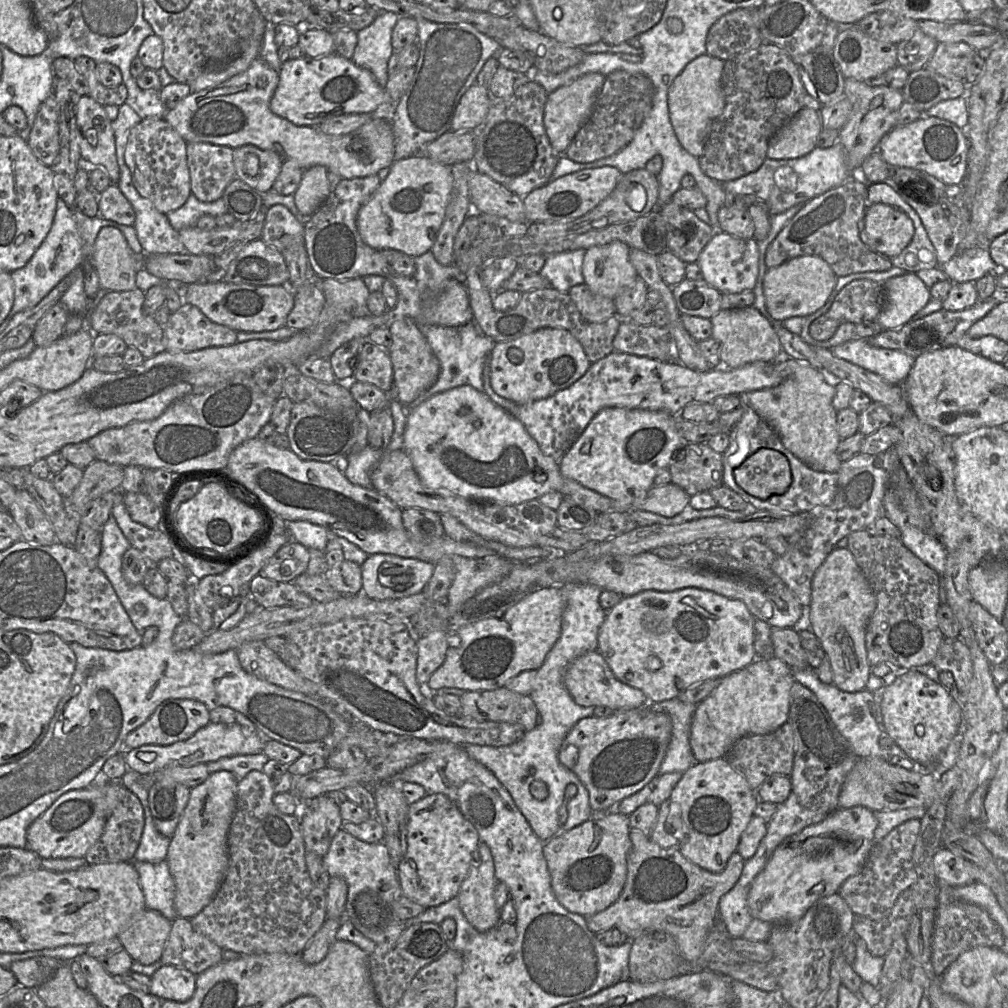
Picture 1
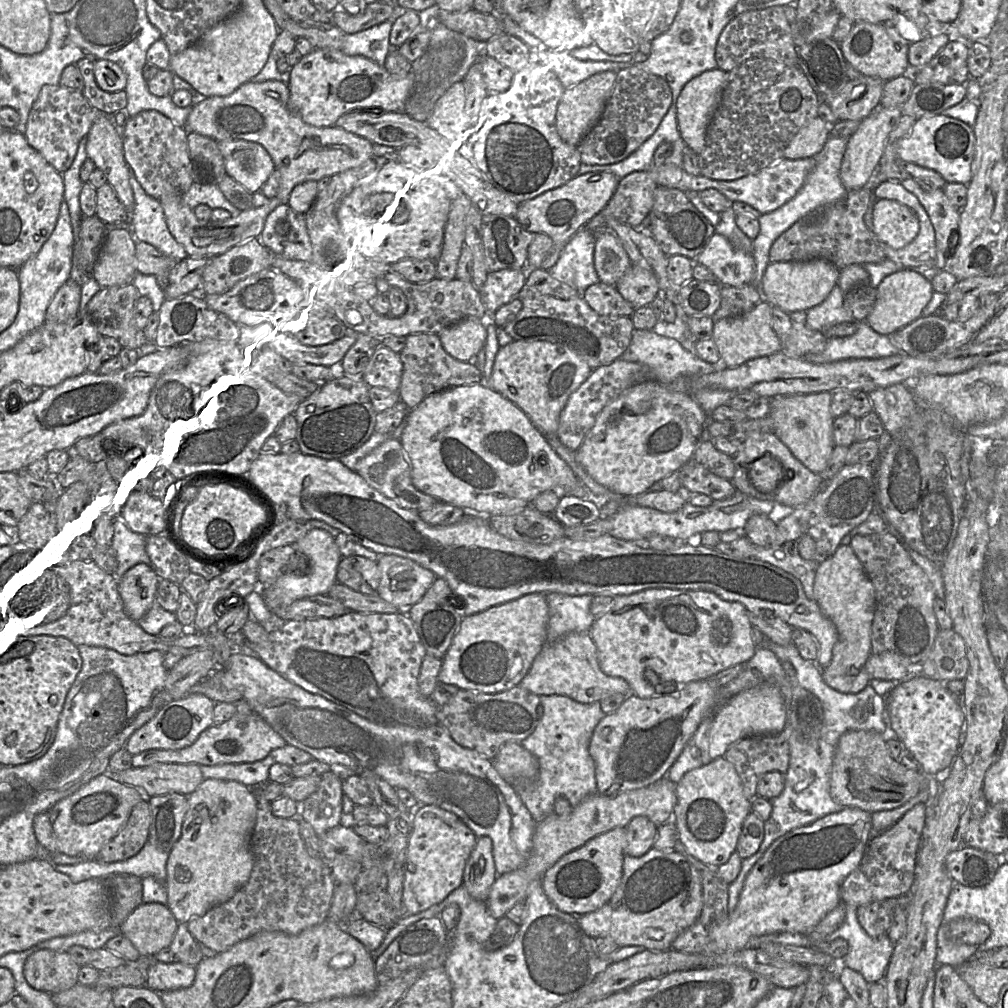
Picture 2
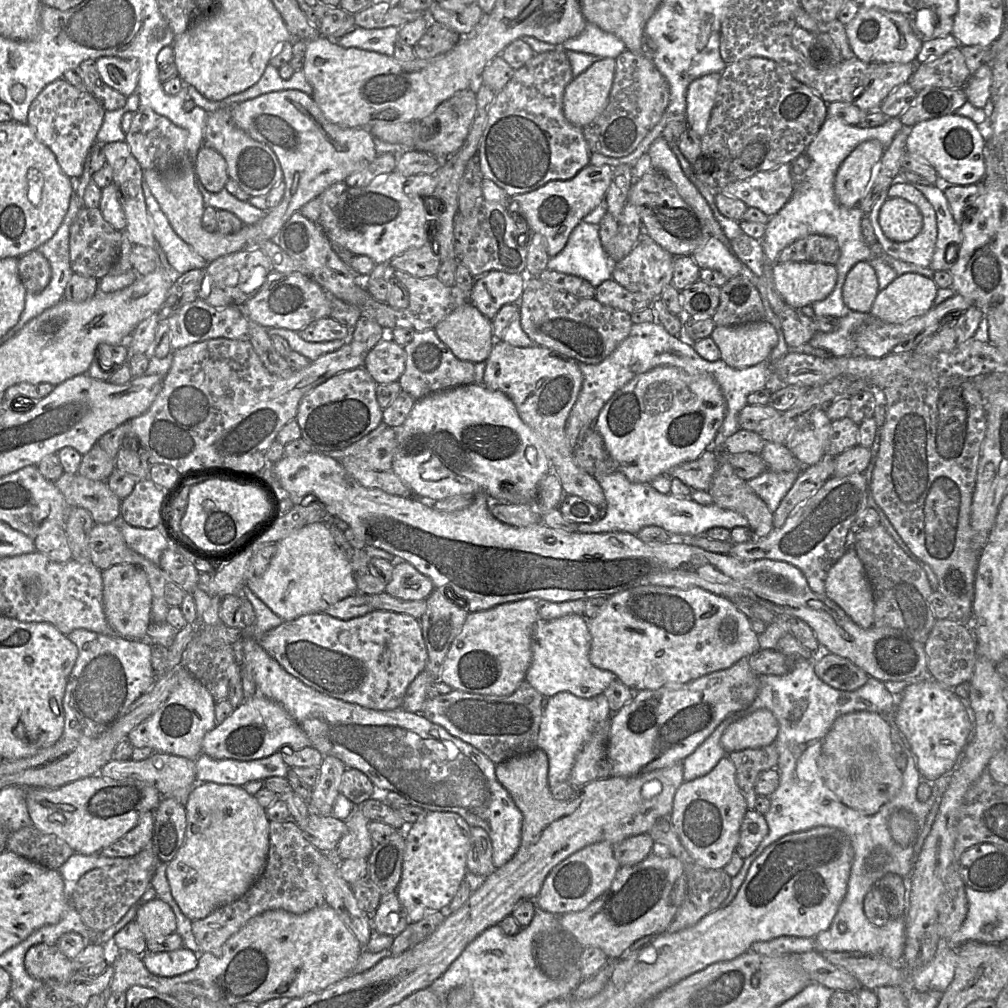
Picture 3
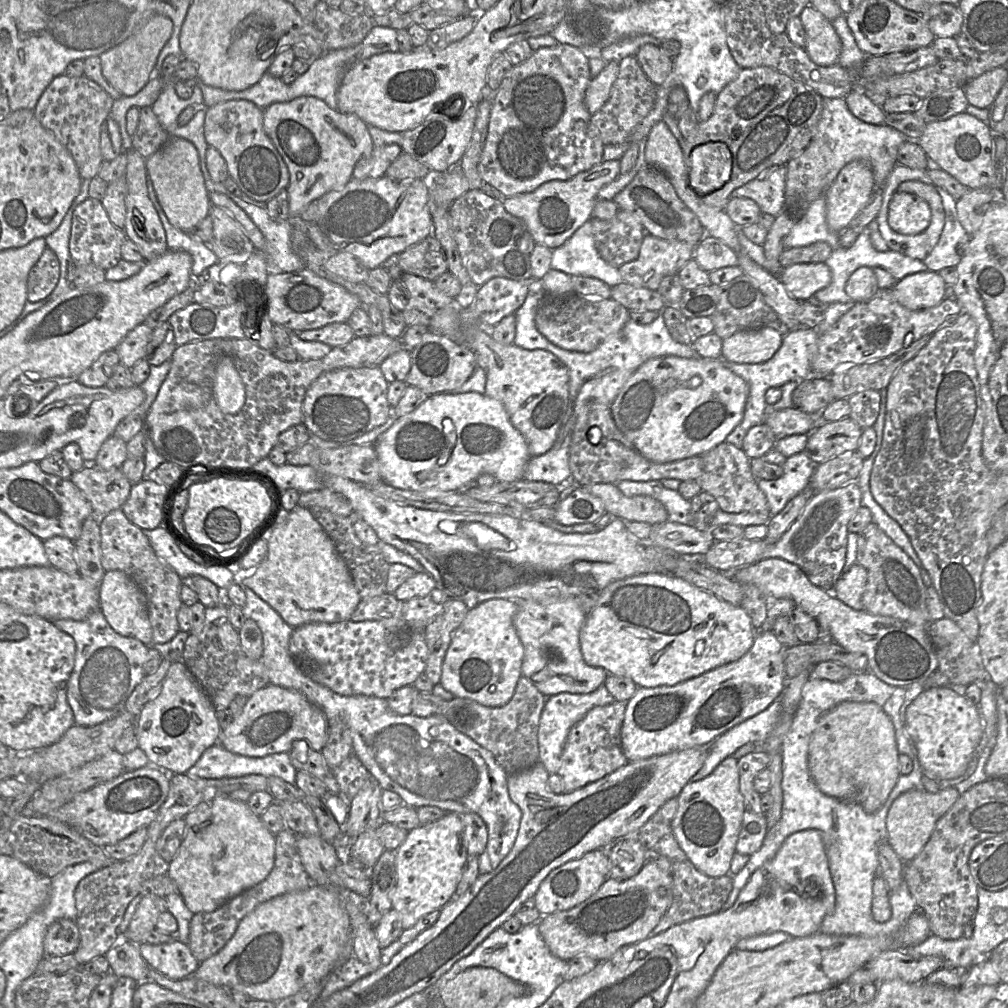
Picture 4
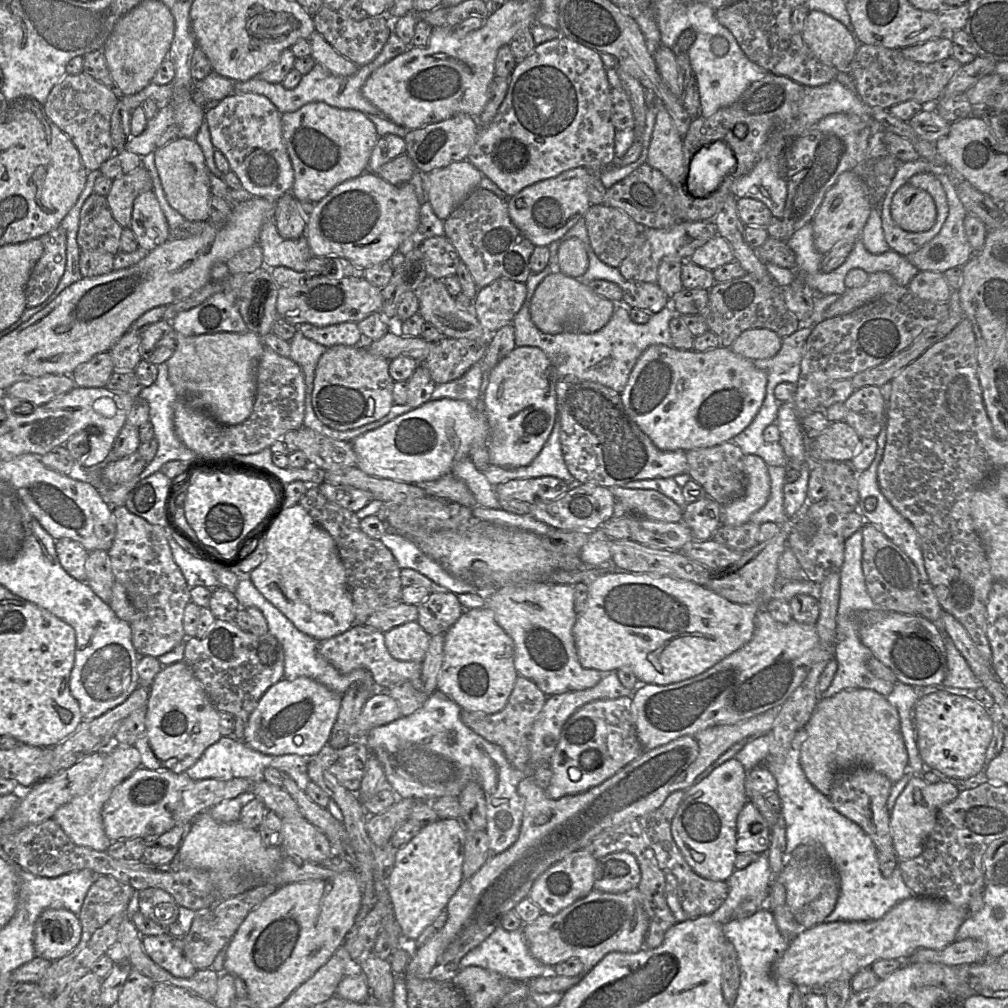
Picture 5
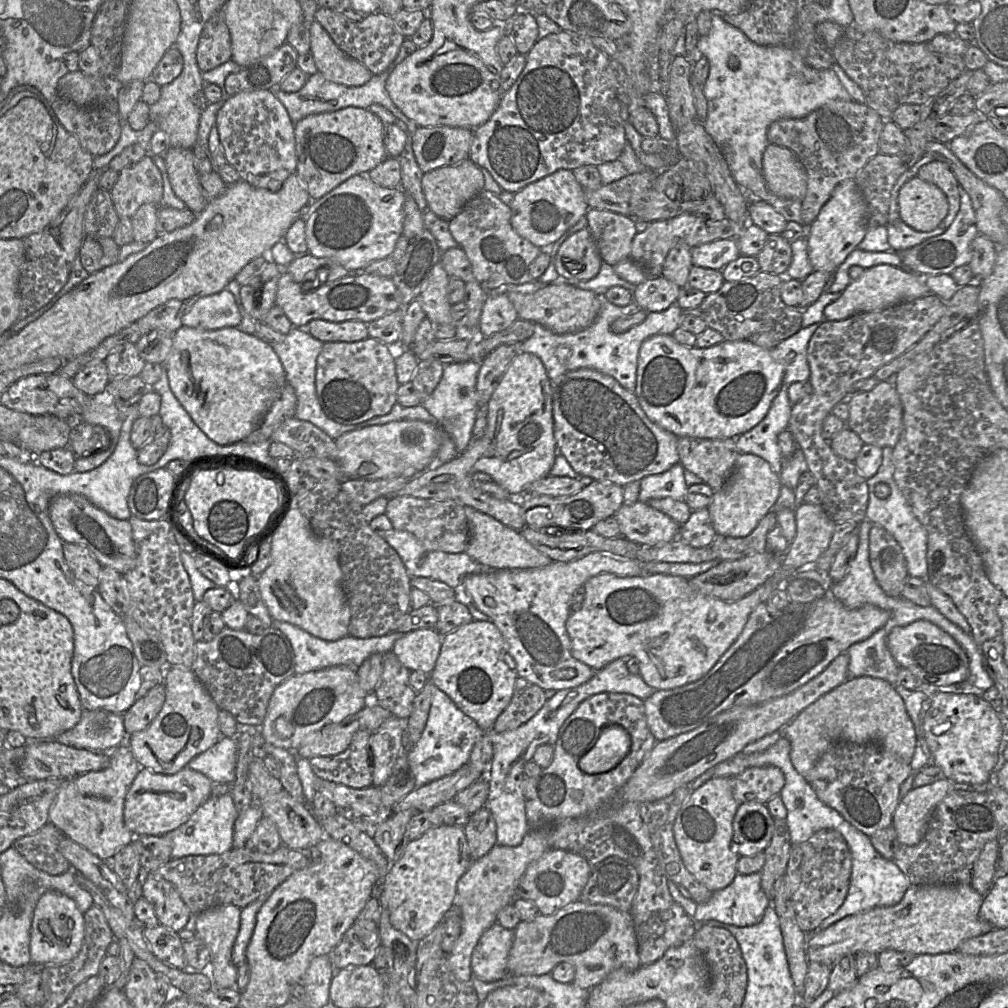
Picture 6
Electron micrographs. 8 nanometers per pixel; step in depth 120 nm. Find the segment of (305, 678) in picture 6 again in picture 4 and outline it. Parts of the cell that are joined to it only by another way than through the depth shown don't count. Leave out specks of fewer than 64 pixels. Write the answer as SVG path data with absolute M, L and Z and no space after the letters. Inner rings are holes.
M269 684L248 697L242 713L233 718L229 726L222 730L218 743L231 753L247 757L265 757L281 752L289 753L293 743L299 741L305 741L309 749L321 752L327 741L328 729L329 724L324 712L310 703L303 694Z

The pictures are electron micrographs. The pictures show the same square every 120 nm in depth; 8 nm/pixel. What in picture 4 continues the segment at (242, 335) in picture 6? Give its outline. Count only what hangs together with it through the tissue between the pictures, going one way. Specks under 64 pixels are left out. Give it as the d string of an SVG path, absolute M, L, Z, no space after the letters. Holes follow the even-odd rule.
M221 358L218 362L213 393L224 413L235 414L245 404L245 386L231 358Z

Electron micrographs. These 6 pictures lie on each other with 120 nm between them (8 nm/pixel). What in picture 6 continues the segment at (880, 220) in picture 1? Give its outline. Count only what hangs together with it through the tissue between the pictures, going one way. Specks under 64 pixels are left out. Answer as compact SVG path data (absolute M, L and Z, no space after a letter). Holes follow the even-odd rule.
M917 175L901 188L898 204L902 220L919 232L936 229L949 210L949 203L943 191Z

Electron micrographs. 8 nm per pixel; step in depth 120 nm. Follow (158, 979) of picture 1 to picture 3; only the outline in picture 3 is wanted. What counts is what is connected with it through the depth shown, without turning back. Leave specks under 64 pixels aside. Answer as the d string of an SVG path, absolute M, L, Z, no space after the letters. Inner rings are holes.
M184 946L169 952L146 952L139 957L150 973L160 977L174 977L190 972L198 966L199 960L199 955Z

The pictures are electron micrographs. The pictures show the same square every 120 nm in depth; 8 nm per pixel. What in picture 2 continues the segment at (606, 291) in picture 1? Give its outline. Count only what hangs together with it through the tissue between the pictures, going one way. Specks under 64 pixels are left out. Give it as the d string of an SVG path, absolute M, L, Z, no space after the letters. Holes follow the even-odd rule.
M609 230L597 232L594 248L594 266L599 281L616 285L632 265L618 238Z

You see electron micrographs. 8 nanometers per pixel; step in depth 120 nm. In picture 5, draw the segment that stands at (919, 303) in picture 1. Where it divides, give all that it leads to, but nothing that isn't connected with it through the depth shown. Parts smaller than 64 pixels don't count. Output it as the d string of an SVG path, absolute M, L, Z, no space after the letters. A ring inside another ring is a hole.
M920 271L907 287L920 299L939 303L947 303L954 290L938 271Z

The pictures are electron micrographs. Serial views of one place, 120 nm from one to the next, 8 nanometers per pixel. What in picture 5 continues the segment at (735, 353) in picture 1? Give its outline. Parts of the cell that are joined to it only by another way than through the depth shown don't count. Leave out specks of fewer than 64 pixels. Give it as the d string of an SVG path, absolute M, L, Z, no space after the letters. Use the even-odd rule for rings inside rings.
M766 328L748 329L732 343L730 349L745 358L768 359L775 356L782 346L782 338Z

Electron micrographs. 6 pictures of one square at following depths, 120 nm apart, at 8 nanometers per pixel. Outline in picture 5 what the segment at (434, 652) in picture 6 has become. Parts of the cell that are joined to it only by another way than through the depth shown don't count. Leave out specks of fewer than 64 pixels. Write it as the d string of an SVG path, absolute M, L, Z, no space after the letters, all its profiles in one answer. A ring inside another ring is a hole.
M416 621L396 626L384 633L389 653L397 660L422 663L431 635Z

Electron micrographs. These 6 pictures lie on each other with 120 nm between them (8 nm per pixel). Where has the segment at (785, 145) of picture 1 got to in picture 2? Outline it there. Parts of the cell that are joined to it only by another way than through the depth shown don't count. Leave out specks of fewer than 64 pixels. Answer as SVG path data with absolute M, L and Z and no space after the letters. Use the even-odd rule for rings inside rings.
M818 116L802 127L786 146L783 158L804 159L815 157L829 138L829 125Z

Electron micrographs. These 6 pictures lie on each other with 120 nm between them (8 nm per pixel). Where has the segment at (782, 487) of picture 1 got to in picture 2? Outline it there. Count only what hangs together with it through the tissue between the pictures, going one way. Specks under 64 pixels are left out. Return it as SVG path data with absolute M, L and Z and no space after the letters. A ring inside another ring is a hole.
M766 453L750 464L748 479L758 491L768 493L785 479L785 470L777 458Z

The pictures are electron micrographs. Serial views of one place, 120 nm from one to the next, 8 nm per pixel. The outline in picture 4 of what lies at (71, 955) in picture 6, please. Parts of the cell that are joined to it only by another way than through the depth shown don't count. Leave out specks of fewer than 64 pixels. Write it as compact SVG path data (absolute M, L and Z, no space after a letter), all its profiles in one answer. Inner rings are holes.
M58 919L48 928L44 939L46 956L64 956L73 954L80 943L80 933L76 922Z

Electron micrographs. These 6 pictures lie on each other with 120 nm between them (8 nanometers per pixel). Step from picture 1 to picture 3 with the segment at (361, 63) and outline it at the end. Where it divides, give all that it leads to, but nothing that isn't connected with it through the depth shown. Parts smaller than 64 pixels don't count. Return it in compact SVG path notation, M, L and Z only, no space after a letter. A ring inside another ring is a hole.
M392 26L381 29L356 27L337 40L337 43L344 48L357 48L393 56L398 32L399 28Z

